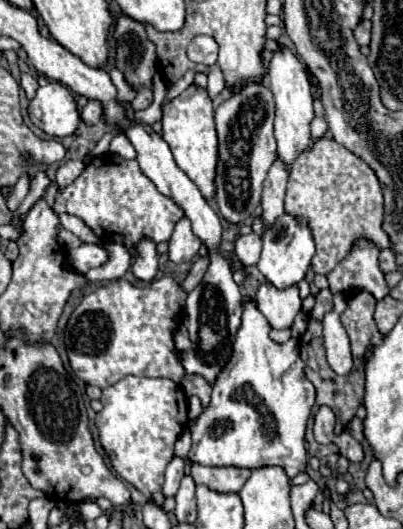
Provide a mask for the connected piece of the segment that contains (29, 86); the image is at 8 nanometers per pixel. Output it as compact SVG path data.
M21 74L21 88L25 90L27 98L31 100L31 98L35 96L35 92L37 92L39 84L37 84L37 80L35 80L31 74Z

